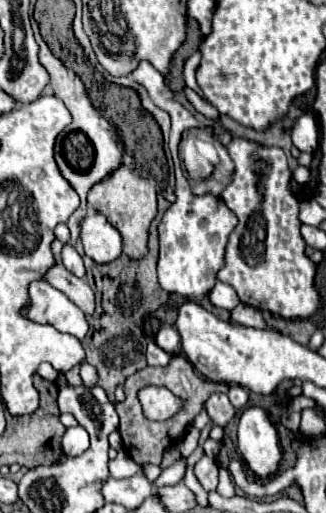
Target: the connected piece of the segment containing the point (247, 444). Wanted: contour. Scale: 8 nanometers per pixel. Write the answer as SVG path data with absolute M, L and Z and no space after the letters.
M250 406L242 413L238 423L237 441L237 451L255 477L267 479L277 471L281 445L277 429L265 409Z

